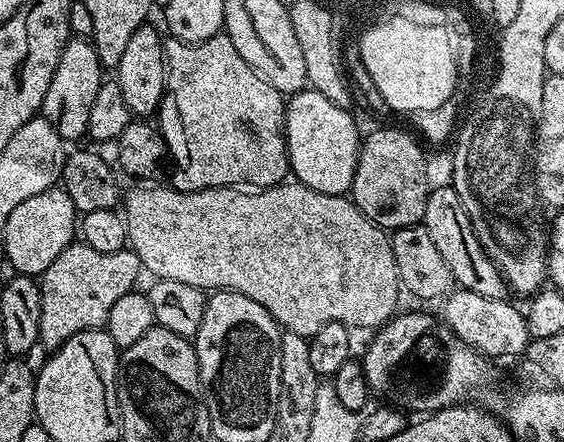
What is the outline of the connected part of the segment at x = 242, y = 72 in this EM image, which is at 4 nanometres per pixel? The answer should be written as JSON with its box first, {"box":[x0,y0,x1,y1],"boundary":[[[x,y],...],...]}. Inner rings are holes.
{"box":[163,33,288,191],"boundary":[[[220,33],[200,43],[164,38],[163,60],[167,66],[169,99],[175,102],[175,111],[179,114],[179,131],[168,130],[165,135],[173,160],[176,191],[204,191],[210,187],[266,189],[288,178],[285,96],[243,60],[228,35]]]}

